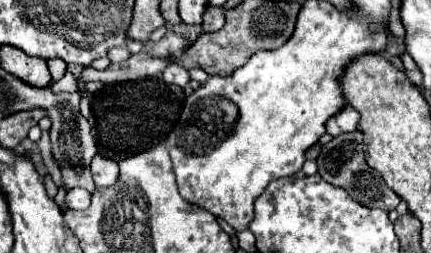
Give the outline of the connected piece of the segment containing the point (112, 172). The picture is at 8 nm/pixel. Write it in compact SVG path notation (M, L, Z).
M94 156L92 160L92 176L94 176L94 184L96 188L110 188L118 182L120 170L118 170L118 162L102 158L102 156Z

